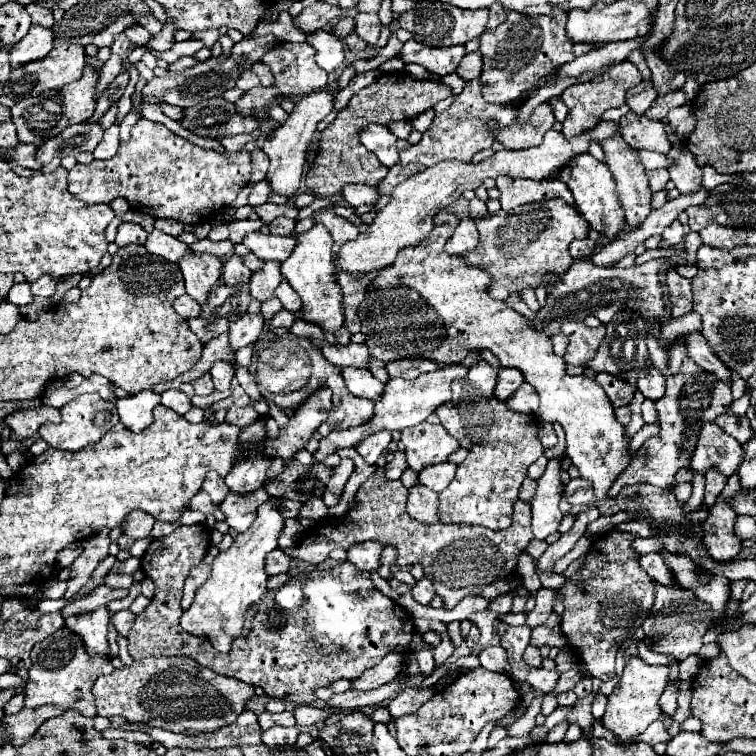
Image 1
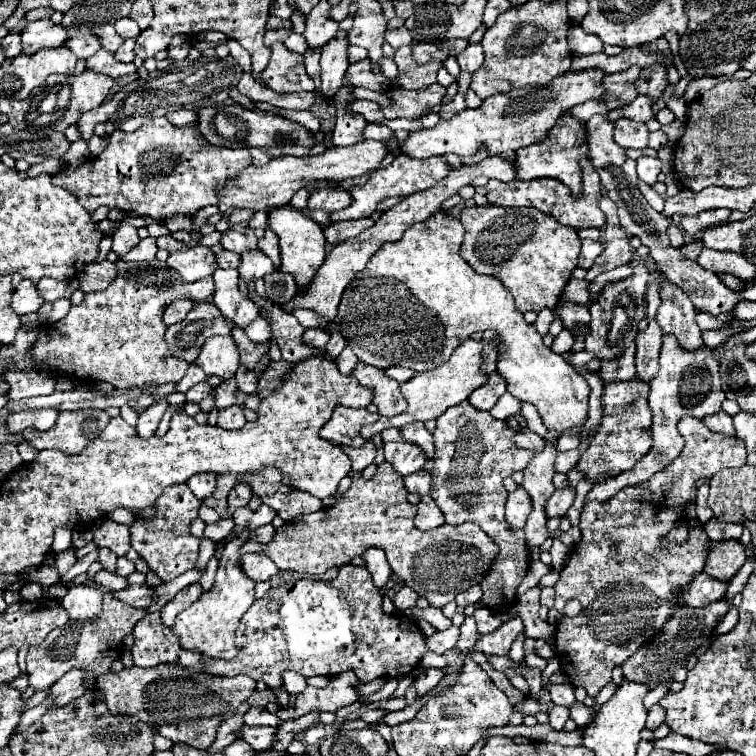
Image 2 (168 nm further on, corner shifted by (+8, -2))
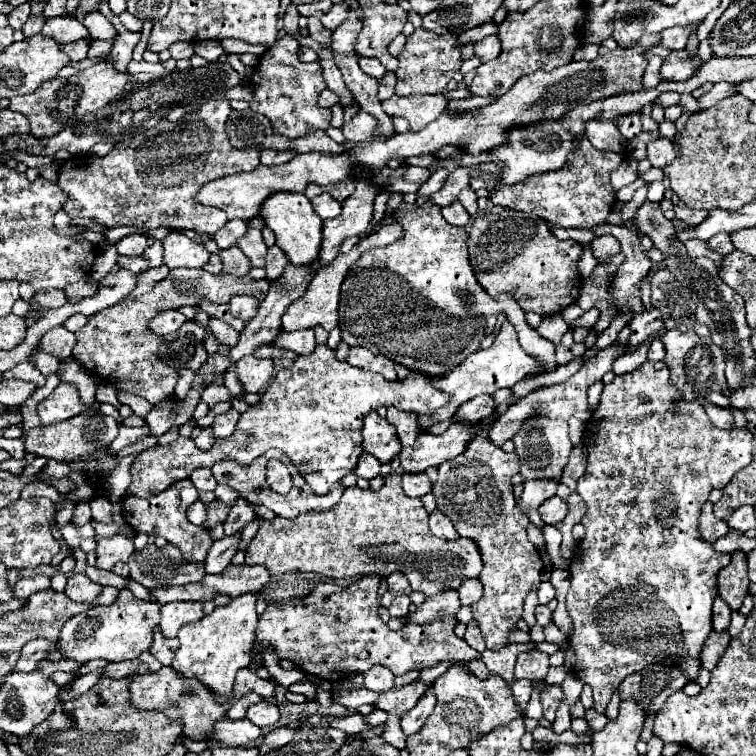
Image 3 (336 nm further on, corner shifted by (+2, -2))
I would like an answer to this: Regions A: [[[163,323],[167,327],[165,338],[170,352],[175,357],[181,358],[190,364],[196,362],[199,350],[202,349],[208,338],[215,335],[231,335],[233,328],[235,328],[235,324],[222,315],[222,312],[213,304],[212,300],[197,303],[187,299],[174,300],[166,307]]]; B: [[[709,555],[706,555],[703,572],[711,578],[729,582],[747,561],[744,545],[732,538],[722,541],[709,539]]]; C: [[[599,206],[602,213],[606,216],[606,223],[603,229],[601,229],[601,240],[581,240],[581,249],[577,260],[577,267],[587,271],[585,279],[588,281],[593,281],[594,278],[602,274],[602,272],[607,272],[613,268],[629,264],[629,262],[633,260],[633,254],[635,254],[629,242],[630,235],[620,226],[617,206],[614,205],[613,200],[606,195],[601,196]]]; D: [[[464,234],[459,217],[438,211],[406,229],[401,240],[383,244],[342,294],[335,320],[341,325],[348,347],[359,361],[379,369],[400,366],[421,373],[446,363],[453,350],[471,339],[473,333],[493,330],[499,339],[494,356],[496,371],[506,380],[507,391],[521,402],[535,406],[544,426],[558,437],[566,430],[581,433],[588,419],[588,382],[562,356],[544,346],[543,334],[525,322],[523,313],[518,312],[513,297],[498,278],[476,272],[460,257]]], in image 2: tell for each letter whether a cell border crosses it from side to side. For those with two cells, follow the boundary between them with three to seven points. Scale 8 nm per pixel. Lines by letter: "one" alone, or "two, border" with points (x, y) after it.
A: two, border (195, 303), (180, 321), (171, 323), (167, 327)
B: one
C: two, border (601, 239), (603, 248), (593, 264), (586, 270)
D: one

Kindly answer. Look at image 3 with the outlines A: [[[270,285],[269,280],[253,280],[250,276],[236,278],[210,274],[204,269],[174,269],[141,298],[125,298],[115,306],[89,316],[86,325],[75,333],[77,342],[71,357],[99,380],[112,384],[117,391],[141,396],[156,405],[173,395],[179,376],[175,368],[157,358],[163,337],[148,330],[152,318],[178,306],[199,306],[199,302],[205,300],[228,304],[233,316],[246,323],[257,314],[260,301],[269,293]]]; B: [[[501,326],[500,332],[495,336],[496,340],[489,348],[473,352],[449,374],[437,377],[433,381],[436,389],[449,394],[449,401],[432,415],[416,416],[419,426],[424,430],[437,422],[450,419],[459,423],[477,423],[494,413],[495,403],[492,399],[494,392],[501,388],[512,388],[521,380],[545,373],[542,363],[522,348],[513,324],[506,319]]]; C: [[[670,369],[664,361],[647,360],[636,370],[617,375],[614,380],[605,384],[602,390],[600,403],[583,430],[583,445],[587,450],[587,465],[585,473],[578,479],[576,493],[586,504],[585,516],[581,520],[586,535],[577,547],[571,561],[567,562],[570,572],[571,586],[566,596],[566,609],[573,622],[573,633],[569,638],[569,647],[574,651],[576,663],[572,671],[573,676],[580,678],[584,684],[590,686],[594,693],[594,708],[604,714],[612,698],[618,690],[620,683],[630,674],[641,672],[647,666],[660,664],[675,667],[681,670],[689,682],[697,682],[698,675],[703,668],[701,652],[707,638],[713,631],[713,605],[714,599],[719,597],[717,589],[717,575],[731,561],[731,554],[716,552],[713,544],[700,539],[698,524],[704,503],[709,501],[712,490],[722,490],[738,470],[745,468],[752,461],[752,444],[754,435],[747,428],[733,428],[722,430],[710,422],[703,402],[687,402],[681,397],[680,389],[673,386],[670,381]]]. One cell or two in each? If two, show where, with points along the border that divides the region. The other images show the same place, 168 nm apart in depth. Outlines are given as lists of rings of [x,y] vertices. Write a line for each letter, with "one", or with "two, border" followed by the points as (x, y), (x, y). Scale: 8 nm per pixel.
A: two, border (259, 301), (254, 296), (245, 294), (235, 295), (229, 303)
B: two, border (491, 395), (481, 393), (472, 397), (455, 411), (453, 418)
C: one

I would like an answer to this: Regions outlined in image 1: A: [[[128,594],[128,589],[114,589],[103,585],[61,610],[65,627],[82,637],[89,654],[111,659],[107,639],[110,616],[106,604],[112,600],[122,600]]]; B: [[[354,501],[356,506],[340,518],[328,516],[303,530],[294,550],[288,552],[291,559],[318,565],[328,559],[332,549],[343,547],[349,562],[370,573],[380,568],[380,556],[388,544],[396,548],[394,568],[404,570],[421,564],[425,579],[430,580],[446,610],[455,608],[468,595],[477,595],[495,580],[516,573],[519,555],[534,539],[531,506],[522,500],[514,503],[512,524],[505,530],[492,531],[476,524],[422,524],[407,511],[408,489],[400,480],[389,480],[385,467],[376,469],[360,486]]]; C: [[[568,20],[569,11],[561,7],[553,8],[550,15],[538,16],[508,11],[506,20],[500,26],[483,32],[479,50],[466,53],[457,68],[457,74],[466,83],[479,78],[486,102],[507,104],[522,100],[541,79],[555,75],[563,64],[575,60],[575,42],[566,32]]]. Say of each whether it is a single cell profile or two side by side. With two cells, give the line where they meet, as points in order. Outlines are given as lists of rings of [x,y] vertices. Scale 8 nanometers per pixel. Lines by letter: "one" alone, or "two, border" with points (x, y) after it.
A: two, border (105, 607), (95, 607), (89, 611), (70, 615), (65, 619)
B: two, border (384, 544), (376, 540), (369, 540), (355, 543), (347, 549)
C: two, border (479, 49), (482, 59), (479, 77)

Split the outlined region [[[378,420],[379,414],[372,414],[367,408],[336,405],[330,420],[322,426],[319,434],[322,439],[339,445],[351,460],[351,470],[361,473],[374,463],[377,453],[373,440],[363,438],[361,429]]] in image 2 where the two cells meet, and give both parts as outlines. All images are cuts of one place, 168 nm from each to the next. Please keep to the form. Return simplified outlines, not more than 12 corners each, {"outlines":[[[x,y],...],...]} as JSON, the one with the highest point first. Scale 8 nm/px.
{"outlines":[[[336,405],[322,439],[360,446],[361,429],[379,420],[367,408]],[[371,439],[357,447],[339,445],[361,473],[374,463],[377,447]]]}

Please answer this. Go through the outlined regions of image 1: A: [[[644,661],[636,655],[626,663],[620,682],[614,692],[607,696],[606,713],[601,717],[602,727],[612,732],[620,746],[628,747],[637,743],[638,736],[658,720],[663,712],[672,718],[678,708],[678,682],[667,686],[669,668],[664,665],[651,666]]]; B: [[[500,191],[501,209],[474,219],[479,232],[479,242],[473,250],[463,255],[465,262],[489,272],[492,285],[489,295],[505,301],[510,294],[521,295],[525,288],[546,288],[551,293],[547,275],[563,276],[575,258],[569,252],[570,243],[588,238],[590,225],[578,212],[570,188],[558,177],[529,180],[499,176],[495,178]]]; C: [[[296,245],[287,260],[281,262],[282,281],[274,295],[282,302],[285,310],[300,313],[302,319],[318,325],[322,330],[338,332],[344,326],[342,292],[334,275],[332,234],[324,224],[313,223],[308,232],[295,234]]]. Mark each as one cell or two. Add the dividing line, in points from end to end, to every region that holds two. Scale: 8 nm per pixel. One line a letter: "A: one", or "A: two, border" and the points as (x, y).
A: two, border (667, 686), (657, 700), (657, 706), (662, 712)
B: two, border (575, 206), (570, 205), (561, 198), (553, 197), (525, 203), (509, 210), (501, 209)
C: two, border (283, 279), (289, 283), (301, 300), (302, 306), (298, 311)

